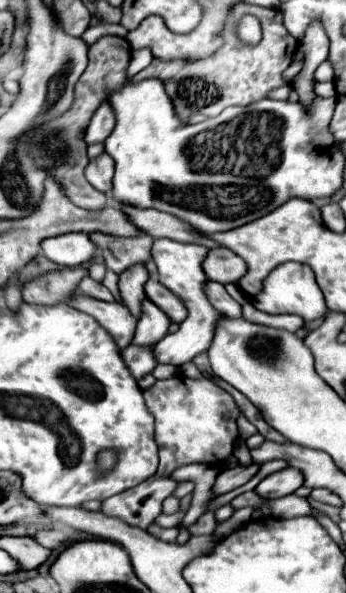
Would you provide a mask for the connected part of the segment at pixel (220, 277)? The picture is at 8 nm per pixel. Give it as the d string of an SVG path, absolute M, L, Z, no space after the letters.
M215 248L215 250L209 250L207 260L203 262L203 270L205 270L207 278L213 282L235 284L235 282L239 282L239 278L245 276L247 264L235 252L227 250L227 248Z

